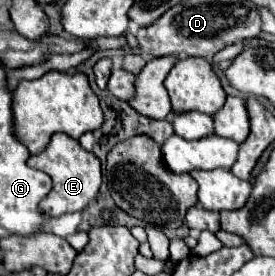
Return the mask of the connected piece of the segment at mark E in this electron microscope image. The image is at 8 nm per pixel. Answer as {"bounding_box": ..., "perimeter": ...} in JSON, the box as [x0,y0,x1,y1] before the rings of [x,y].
{"bounding_box":[27,133,101,217],"perimeter":[[[65,133],[51,135],[49,145],[41,153],[31,155],[27,163],[29,167],[45,171],[53,179],[51,193],[39,203],[39,211],[43,211],[47,217],[83,211],[89,205],[89,201],[95,199],[101,187],[101,161],[91,151],[85,151],[77,139],[71,139]]]}

